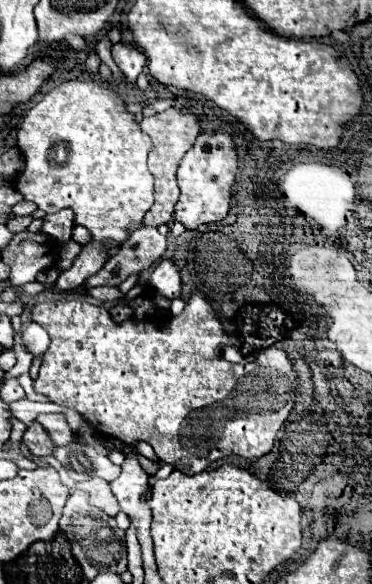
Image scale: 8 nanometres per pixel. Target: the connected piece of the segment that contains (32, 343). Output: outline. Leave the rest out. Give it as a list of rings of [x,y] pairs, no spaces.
[[[32,322],[32,324],[24,330],[22,338],[24,338],[28,350],[30,350],[34,356],[44,354],[46,348],[50,346],[50,336],[48,336],[48,332],[46,332],[40,324],[36,324],[36,322]]]

